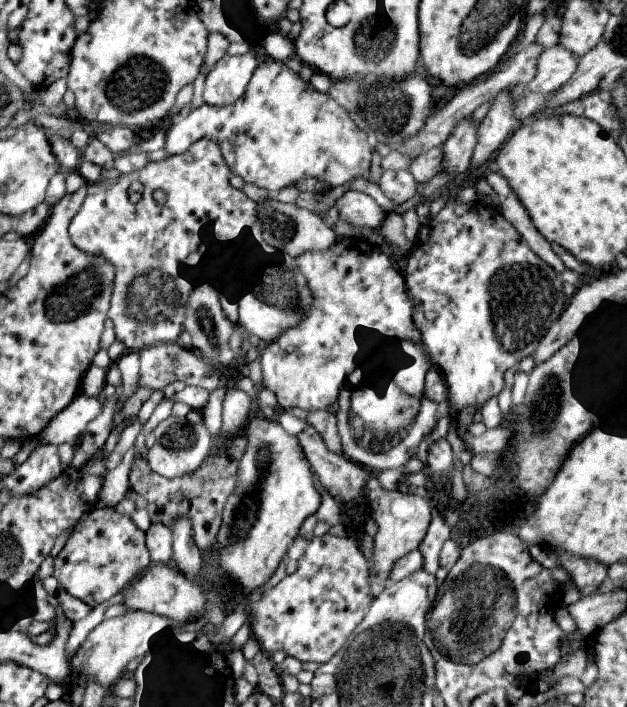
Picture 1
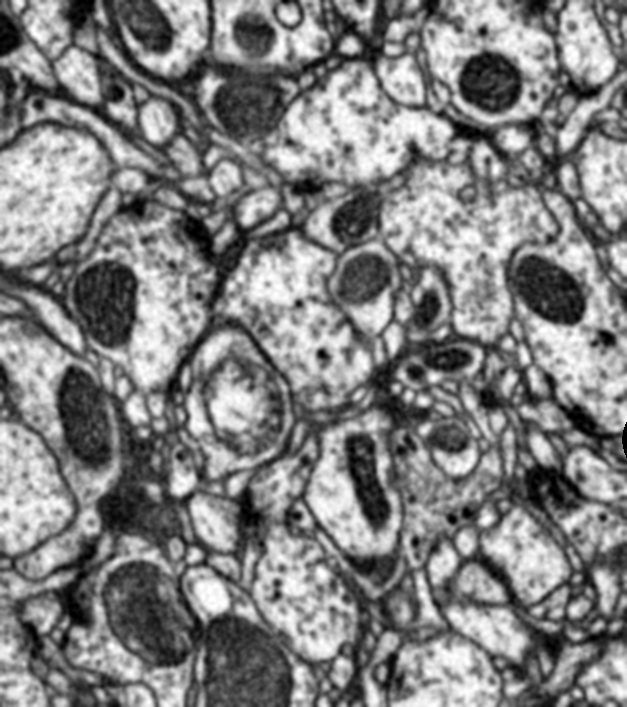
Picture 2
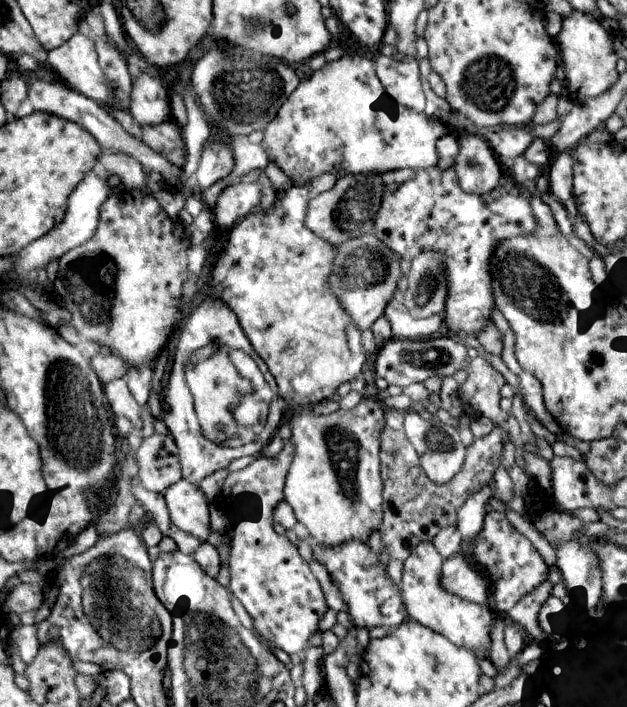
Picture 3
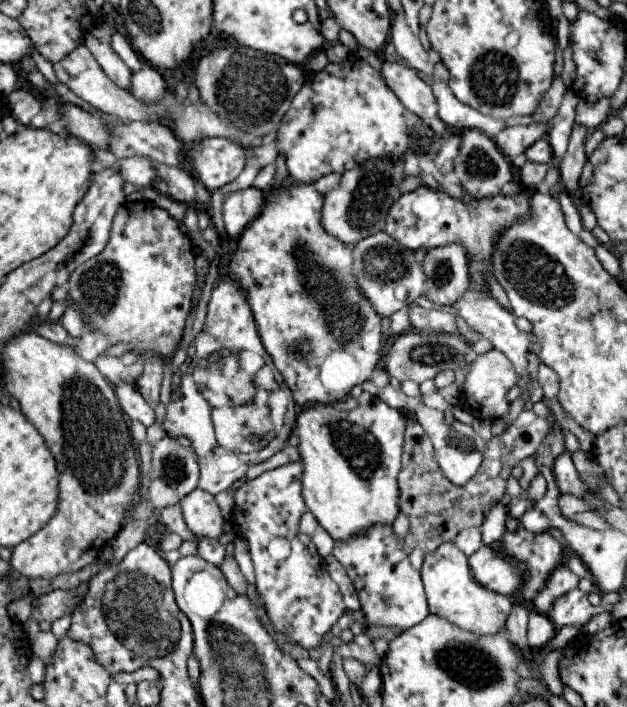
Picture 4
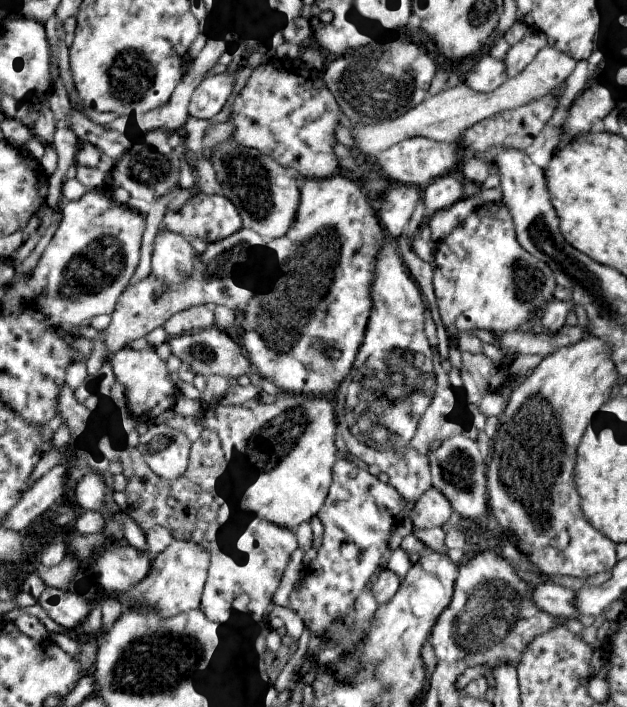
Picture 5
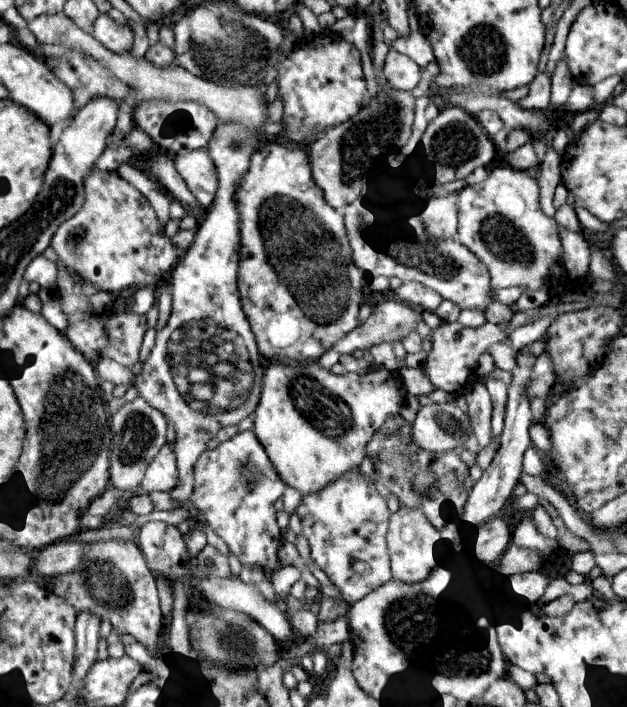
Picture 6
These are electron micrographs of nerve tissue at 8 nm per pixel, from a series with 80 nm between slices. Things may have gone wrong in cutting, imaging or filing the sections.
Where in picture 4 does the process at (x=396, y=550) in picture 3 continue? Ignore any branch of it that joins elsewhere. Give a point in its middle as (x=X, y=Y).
(x=436, y=511)

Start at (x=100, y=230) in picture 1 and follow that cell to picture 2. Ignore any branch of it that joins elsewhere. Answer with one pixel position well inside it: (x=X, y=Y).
(x=424, y=223)

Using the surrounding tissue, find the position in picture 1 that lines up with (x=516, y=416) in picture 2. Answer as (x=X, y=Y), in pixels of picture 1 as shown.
(x=110, y=416)

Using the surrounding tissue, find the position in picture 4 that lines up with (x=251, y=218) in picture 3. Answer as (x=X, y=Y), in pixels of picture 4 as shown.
(x=260, y=224)

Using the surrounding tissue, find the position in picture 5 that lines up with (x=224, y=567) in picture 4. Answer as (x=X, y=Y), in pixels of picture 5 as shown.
(x=402, y=567)

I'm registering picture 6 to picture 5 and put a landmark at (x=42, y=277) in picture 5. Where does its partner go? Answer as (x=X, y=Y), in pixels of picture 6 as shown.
(x=561, y=256)

